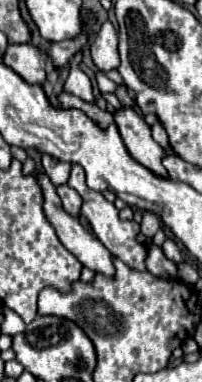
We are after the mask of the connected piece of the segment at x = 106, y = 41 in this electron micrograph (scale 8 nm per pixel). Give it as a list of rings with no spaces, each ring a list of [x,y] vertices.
[[[105,22],[97,36],[91,42],[91,56],[95,66],[101,72],[109,72],[119,68],[119,54],[117,54],[117,32],[111,22]]]

